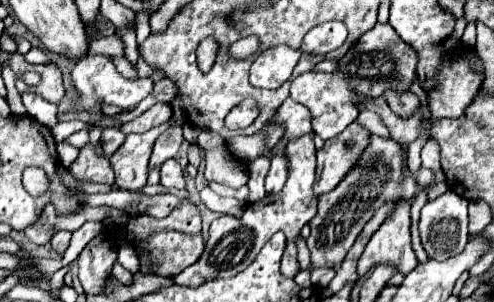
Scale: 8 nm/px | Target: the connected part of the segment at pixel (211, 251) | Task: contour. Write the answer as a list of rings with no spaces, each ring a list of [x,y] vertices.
[[[311,134],[291,140],[287,146],[289,148],[285,148],[285,160],[289,166],[289,178],[287,178],[283,190],[279,194],[265,196],[263,200],[253,202],[251,206],[247,206],[247,210],[241,218],[235,218],[235,216],[217,218],[209,228],[209,238],[205,242],[205,250],[203,250],[201,258],[195,264],[191,264],[189,268],[185,268],[181,274],[177,274],[175,284],[199,286],[207,280],[231,278],[231,276],[239,274],[255,260],[255,256],[259,254],[263,244],[279,230],[285,234],[287,239],[286,249],[281,259],[281,272],[288,278],[293,278],[299,272],[296,245],[293,244],[293,240],[299,234],[301,226],[307,224],[317,212],[317,198],[313,196],[315,146],[313,146]]]

